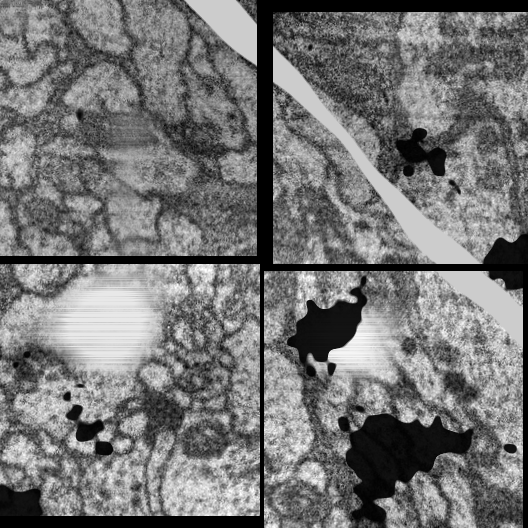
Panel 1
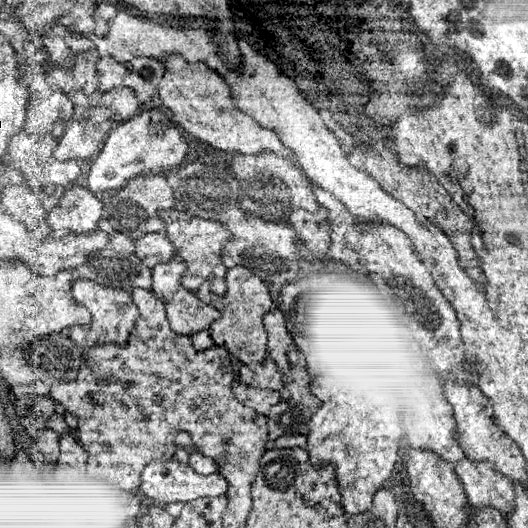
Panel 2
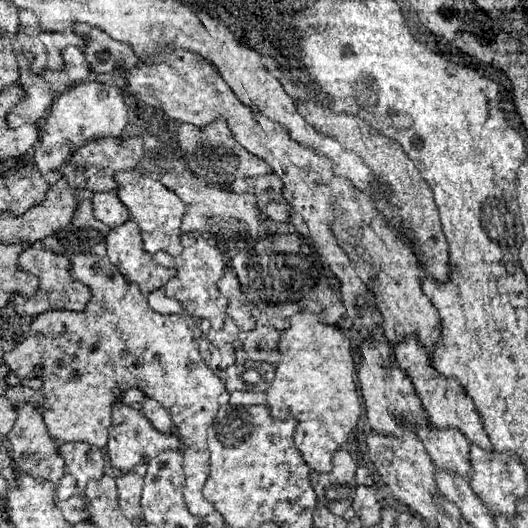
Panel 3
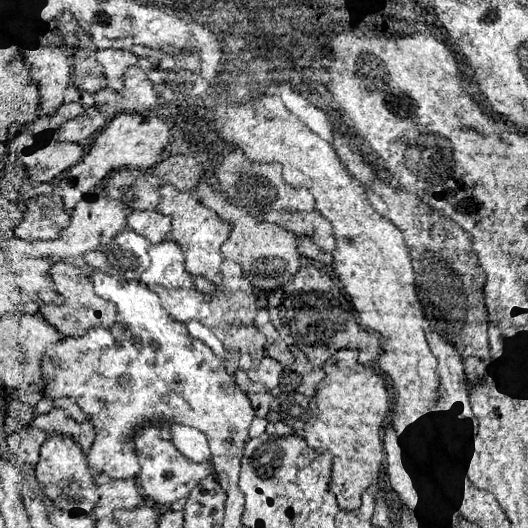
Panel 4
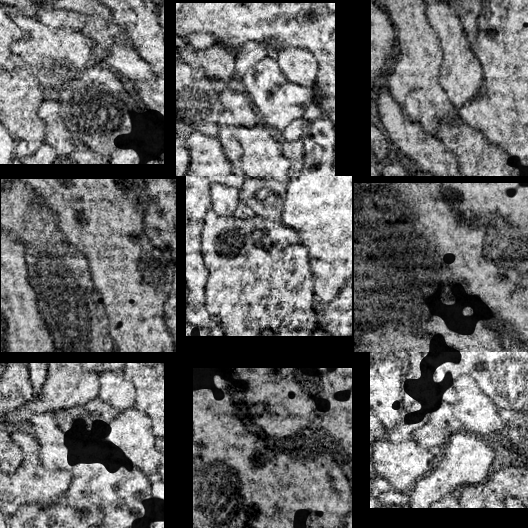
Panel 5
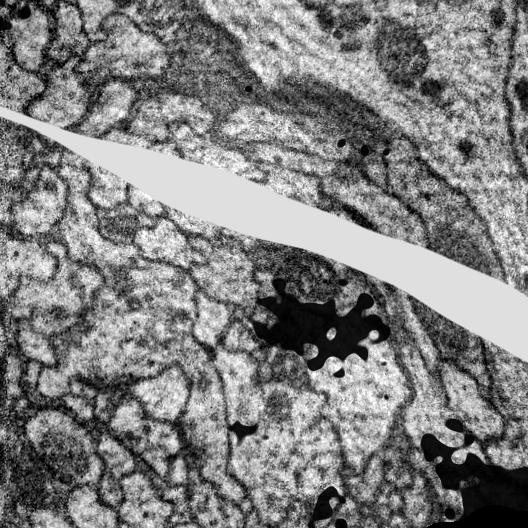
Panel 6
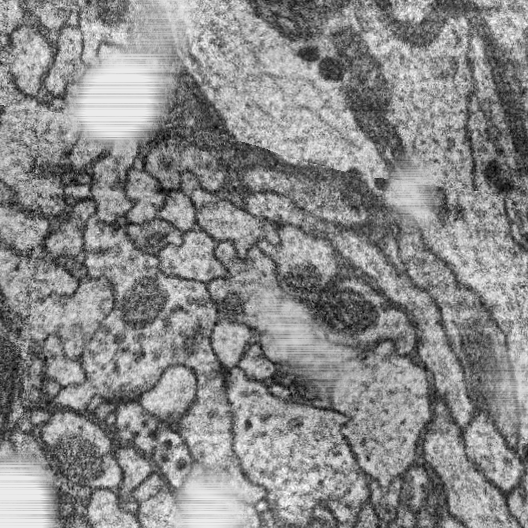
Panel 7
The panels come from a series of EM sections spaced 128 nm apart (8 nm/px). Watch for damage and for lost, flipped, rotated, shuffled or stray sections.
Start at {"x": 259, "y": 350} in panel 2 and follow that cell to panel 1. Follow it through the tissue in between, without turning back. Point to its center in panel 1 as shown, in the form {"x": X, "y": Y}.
{"x": 181, "y": 241}

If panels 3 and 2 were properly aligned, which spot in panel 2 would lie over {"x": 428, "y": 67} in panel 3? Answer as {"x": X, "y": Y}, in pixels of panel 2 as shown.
{"x": 482, "y": 118}

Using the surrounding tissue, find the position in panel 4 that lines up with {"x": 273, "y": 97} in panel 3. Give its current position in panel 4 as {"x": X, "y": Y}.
{"x": 328, "y": 149}

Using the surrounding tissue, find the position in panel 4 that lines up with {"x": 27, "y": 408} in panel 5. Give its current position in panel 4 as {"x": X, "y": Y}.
{"x": 64, "y": 241}

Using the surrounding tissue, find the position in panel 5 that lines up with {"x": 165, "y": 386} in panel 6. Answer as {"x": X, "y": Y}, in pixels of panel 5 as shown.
{"x": 295, "y": 50}

